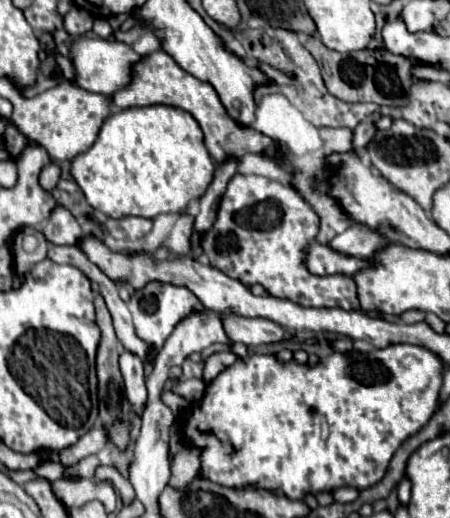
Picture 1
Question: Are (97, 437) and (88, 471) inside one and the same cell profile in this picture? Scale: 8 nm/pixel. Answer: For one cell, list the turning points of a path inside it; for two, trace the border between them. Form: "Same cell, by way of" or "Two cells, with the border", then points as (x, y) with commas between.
Two cells, with the border (68, 466), (77, 464), (79, 461), (85, 459), (85, 457), (90, 457), (91, 455), (99, 455)

